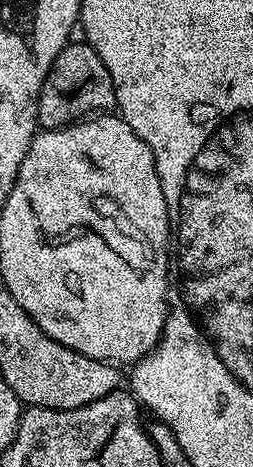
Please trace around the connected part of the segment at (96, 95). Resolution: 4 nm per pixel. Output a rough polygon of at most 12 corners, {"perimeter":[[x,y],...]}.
{"perimeter":[[87,43],[64,46],[42,83],[44,129],[116,109]]}

